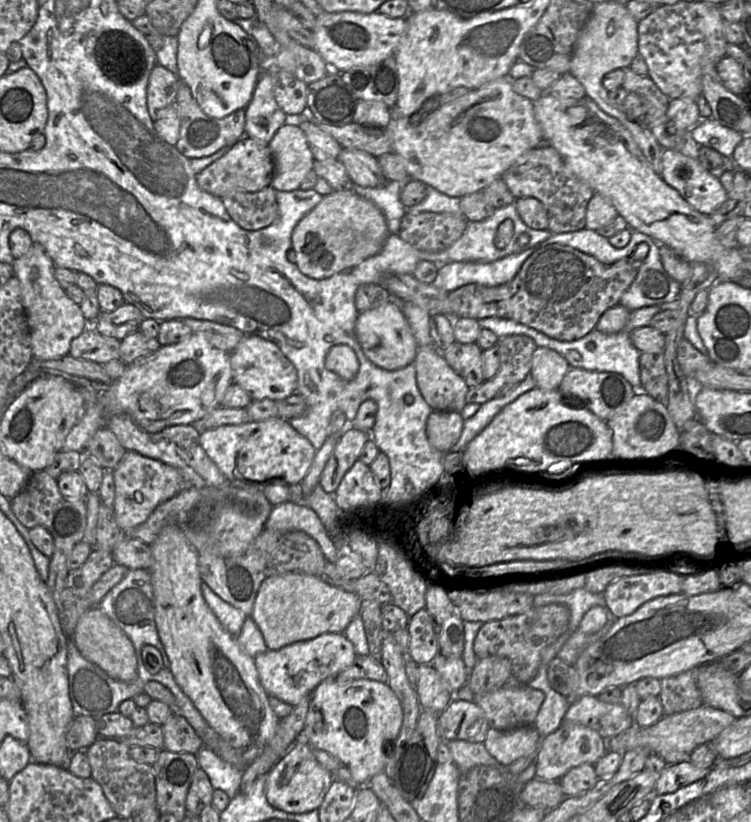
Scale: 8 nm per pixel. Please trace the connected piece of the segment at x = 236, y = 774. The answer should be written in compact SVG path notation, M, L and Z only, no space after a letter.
M205 746L196 755L198 767L205 771L212 787L223 790L232 799L240 791L244 769L234 767Z

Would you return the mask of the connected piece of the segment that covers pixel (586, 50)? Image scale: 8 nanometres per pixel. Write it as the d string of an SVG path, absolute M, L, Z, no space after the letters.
M605 1L593 4L593 11L581 30L574 47L570 62L569 73L572 74L585 88L586 96L592 99L606 114L616 118L627 128L647 162L654 172L661 176L661 156L663 148L660 146L653 132L635 121L629 120L626 114L609 101L608 92L602 85L606 73L616 69L627 69L633 58L638 54L638 21L622 4Z

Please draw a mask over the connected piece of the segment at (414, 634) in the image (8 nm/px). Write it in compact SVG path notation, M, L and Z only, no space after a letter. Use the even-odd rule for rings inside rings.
M426 608L410 617L408 654L417 664L432 664L439 653L436 625Z

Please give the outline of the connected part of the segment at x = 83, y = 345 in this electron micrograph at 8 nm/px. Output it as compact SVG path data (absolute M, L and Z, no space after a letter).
M88 325L88 327L71 342L68 355L73 358L104 365L111 360L119 359L119 347L120 340L102 336L92 325Z

